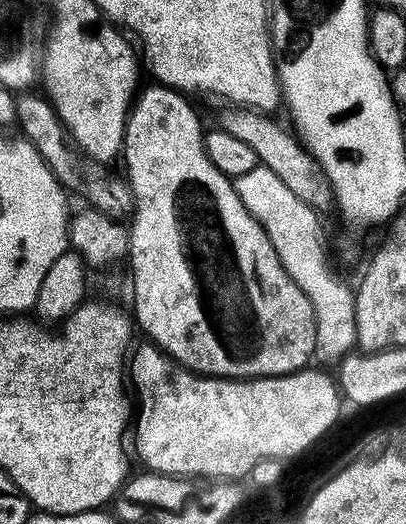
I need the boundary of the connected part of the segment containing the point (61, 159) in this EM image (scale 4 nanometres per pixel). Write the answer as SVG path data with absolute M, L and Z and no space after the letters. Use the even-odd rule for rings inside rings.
M34 92L21 93L16 98L16 126L19 133L30 142L41 158L49 165L50 171L57 177L63 189L71 193L80 192L93 209L101 211L109 218L118 221L127 219L133 213L134 198L131 196L129 183L123 177L110 174L107 167L79 154L77 149L70 147L65 125L58 119L57 111L45 97L36 96Z

